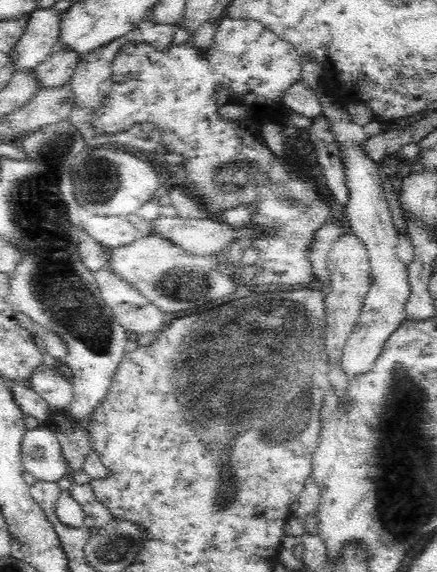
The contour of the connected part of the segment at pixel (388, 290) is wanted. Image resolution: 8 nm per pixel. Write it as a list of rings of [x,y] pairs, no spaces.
[[[322,84],[315,92],[318,95],[318,100],[322,107],[322,115],[329,120],[330,128],[337,140],[340,156],[344,163],[346,184],[349,188],[349,201],[346,204],[347,211],[345,211],[345,213],[347,213],[351,231],[353,234],[359,236],[359,239],[365,244],[365,248],[369,250],[369,264],[371,264],[371,289],[369,289],[369,293],[367,293],[367,297],[365,297],[365,301],[363,301],[363,307],[361,307],[357,325],[355,325],[353,333],[349,336],[347,343],[345,343],[343,355],[339,362],[341,366],[343,366],[345,374],[347,374],[347,379],[349,379],[354,375],[367,373],[374,366],[376,359],[383,349],[383,345],[385,345],[385,341],[389,339],[389,335],[391,335],[405,319],[408,319],[405,305],[411,293],[411,286],[409,285],[407,277],[407,266],[397,255],[398,234],[395,223],[393,223],[393,217],[391,216],[391,209],[389,209],[391,197],[387,195],[389,186],[387,184],[387,177],[384,173],[385,168],[380,166],[379,163],[371,160],[371,157],[365,154],[365,148],[363,148],[363,143],[365,143],[369,137],[373,137],[373,135],[377,135],[384,131],[386,125],[380,123],[377,119],[372,121],[368,127],[357,125],[350,118],[346,106],[343,105],[343,103],[336,101],[333,90],[327,90]]]

